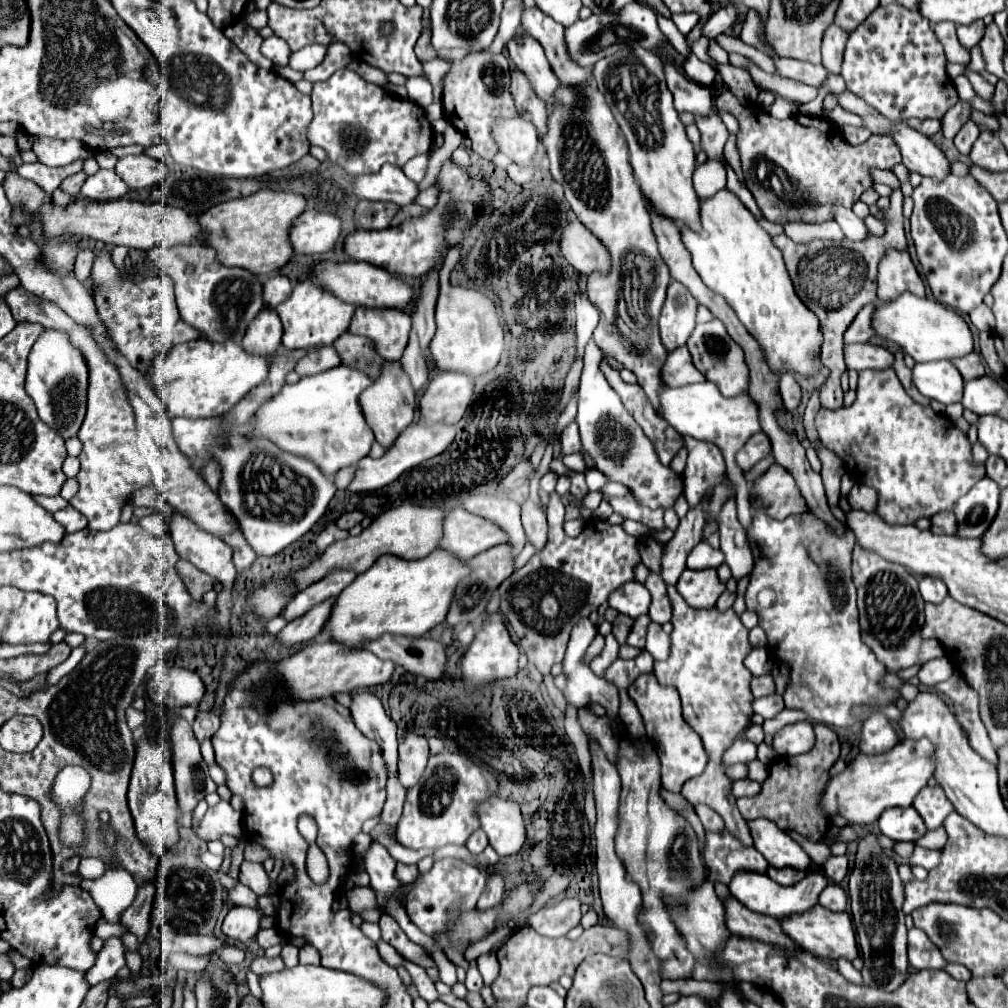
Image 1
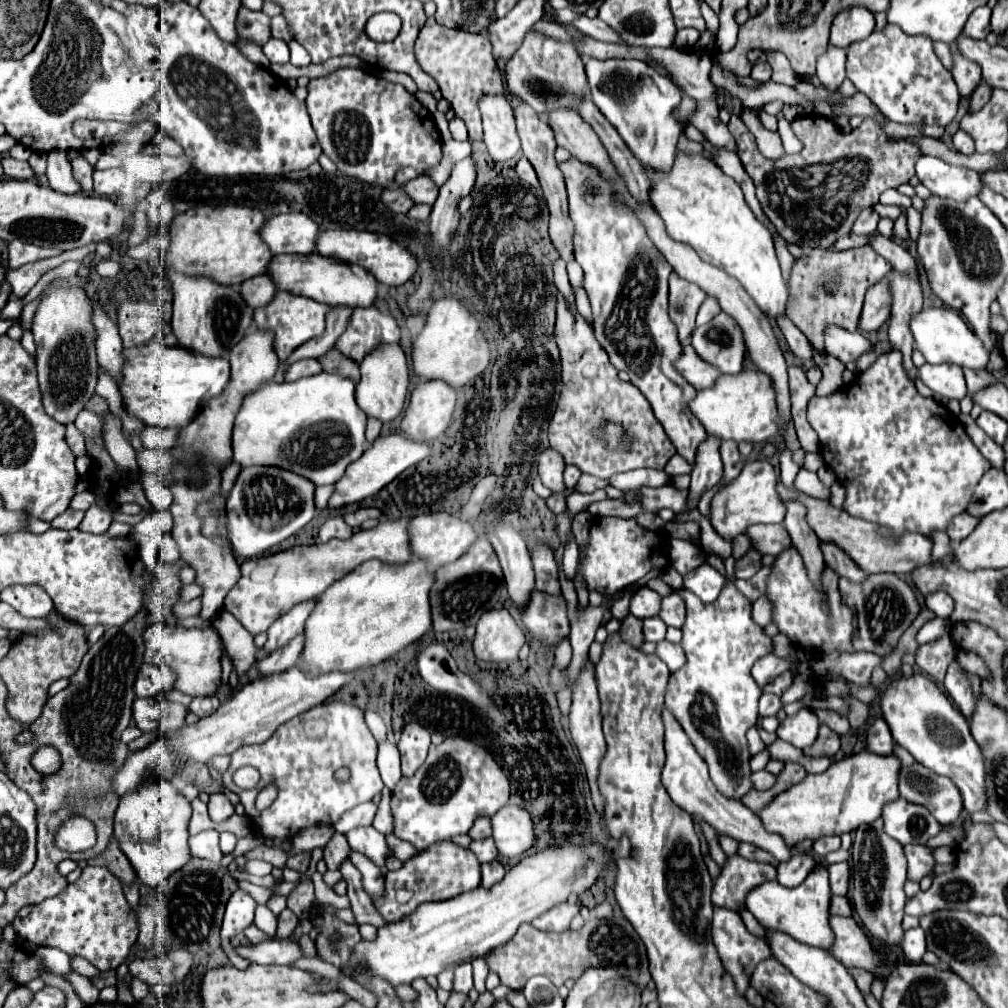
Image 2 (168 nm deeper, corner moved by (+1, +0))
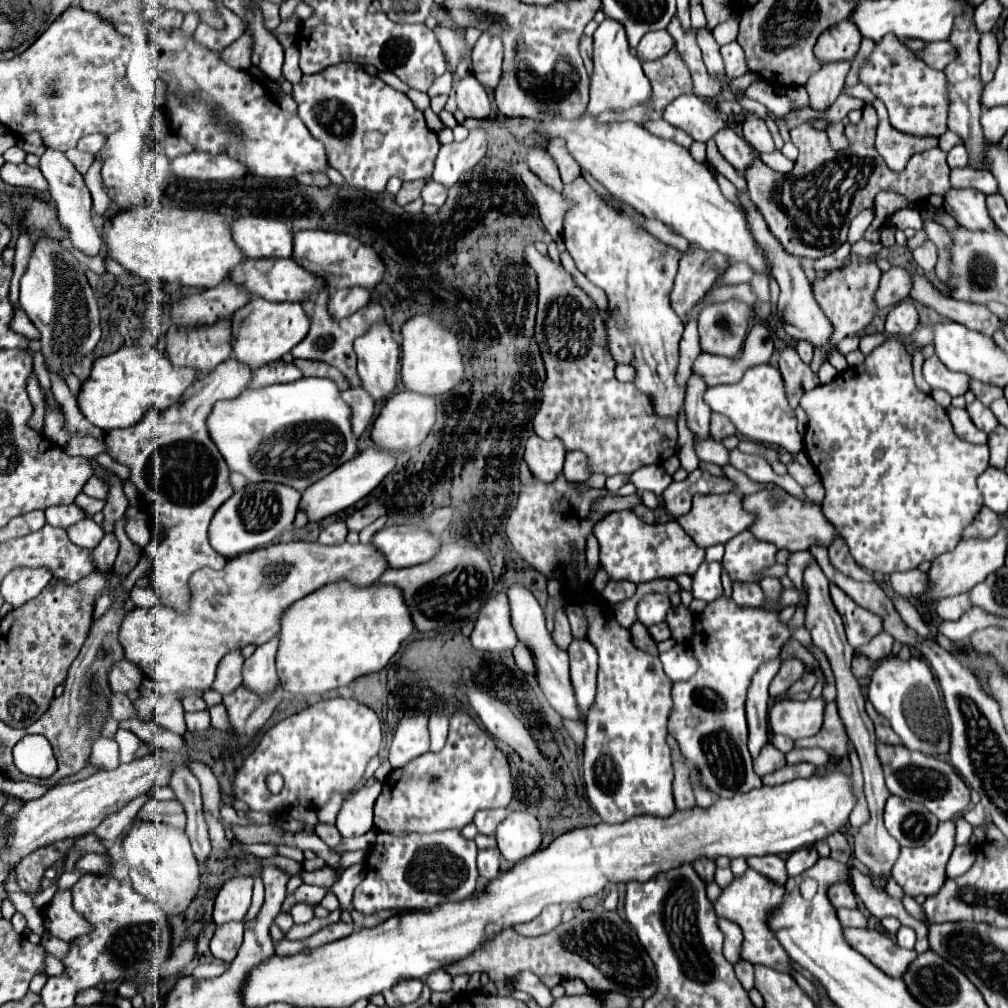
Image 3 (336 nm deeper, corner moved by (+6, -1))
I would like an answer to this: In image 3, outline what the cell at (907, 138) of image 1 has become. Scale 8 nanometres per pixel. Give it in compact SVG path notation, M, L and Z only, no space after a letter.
M949 190L945 196L945 210L957 220L959 226L967 230L987 230L993 232L995 222L985 206L985 194L977 190Z

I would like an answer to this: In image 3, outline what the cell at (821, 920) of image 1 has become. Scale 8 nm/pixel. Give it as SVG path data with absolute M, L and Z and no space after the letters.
M845 928L845 938L857 952L893 978L901 978L917 958L915 950L903 950L889 936L871 928Z

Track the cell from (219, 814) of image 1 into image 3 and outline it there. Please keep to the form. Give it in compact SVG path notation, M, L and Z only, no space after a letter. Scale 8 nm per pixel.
M149 798L147 804L137 812L135 820L149 820L149 822L163 822L175 828L185 826L185 814L181 808L181 802L171 800L171 802L161 802L155 798Z

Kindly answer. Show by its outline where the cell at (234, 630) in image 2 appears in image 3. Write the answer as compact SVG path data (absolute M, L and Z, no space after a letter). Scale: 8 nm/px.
M235 650L235 652L229 652L223 660L221 660L221 664L219 664L219 668L217 668L217 678L215 678L215 682L213 682L213 690L215 692L219 692L221 696L225 696L225 694L229 694L229 692L233 692L237 686L241 686L241 664L243 664L243 656L241 656L241 652L239 650Z

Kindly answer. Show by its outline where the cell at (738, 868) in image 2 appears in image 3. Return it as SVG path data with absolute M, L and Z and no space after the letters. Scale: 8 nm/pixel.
M747 870L743 878L735 878L727 888L723 888L719 900L715 902L715 912L719 918L727 918L743 930L743 944L741 944L741 958L749 960L751 964L763 964L767 968L773 968L777 972L789 972L793 960L787 956L783 946L779 944L775 932L767 924L767 916L781 906L785 888L779 884L773 884L771 880L765 880L765 876Z

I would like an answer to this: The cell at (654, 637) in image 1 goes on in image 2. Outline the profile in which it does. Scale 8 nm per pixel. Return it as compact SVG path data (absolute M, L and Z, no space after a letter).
M666 639L658 643L656 655L668 665L670 671L676 671L678 667L682 667L686 663L686 657L682 655L682 647L678 643L670 643Z

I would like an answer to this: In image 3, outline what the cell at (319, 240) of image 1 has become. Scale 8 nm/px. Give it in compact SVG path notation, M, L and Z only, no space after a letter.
M243 216L229 224L235 246L247 258L289 258L293 232L275 218Z

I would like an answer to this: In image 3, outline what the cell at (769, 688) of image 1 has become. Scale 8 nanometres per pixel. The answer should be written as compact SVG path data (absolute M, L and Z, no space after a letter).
M789 658L781 664L781 670L779 674L775 676L775 680L771 682L771 688L769 688L769 694L773 698L777 698L779 694L783 694L791 684L795 684L805 672L805 664L797 658Z

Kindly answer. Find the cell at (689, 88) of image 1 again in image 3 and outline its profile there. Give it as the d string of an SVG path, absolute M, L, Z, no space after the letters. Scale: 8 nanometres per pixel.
M733 130L719 132L713 140L717 142L719 152L723 154L723 158L741 174L745 174L751 168L751 164L761 158L759 152L749 142L739 138Z

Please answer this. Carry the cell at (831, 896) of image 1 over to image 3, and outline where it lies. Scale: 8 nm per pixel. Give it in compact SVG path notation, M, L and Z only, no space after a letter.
M839 908L837 918L843 924L843 928L867 928L867 918L859 910Z

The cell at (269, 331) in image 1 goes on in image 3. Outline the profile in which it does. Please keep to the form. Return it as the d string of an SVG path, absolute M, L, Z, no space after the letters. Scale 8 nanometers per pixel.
M229 358L209 372L209 376L199 376L171 408L161 414L151 408L133 428L113 429L105 434L107 454L115 462L127 466L129 480L135 484L137 492L151 506L159 506L159 520L165 530L165 556L159 568L153 566L149 580L161 604L179 612L187 610L189 588L185 588L185 584L189 576L203 566L221 570L227 564L227 558L211 548L207 528L217 508L233 496L229 482L231 472L209 440L205 418L217 400L239 396L249 384L249 374L251 370Z

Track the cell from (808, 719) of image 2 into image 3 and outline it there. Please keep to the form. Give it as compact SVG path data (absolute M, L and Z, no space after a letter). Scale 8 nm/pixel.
M809 698L809 700L781 700L775 702L769 712L769 724L775 734L785 734L793 740L815 736L823 726L823 710L825 700Z

